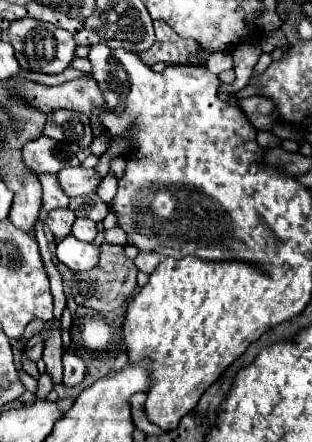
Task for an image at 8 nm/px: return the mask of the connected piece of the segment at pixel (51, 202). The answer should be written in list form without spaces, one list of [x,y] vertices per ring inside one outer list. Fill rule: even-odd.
[[[47,173],[47,175],[37,175],[41,185],[43,185],[43,209],[51,211],[57,207],[67,207],[69,205],[69,197],[63,193],[59,181],[55,175]]]

